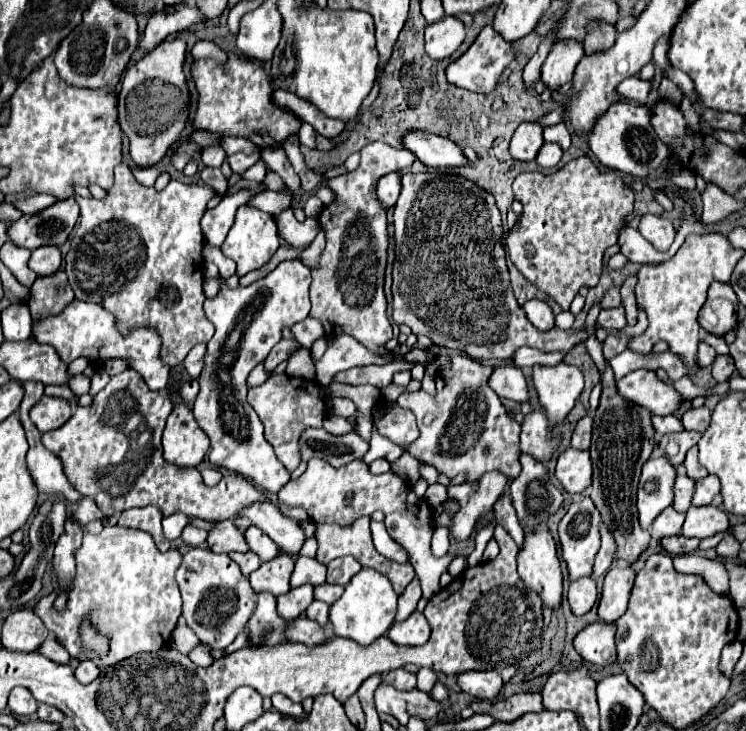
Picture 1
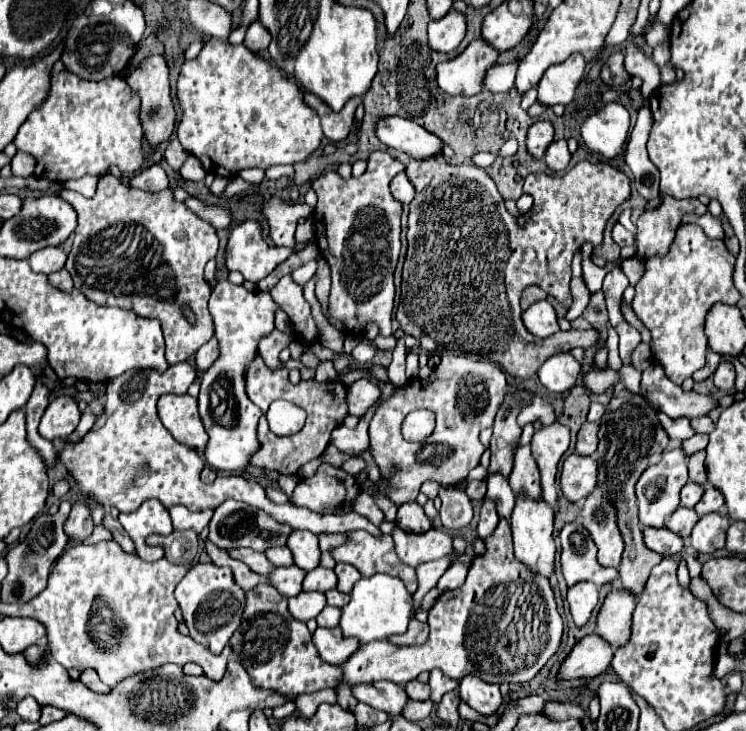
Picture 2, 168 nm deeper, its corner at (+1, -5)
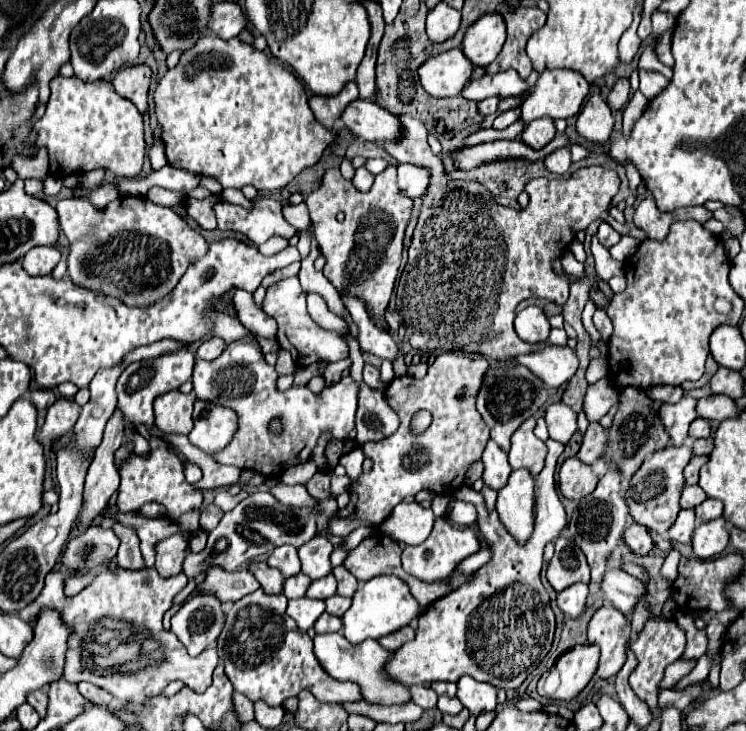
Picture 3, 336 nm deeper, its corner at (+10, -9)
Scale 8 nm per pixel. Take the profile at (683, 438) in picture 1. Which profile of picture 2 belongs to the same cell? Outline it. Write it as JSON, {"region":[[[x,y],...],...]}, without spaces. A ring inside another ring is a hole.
{"region":[[[695,434],[695,436],[687,438],[687,440],[683,440],[683,442],[681,442],[681,448],[683,448],[683,452],[685,452],[687,456],[691,456],[691,454],[695,454],[695,452],[699,452],[699,450],[705,450],[707,442],[709,442],[709,438],[707,438],[705,434]]]}

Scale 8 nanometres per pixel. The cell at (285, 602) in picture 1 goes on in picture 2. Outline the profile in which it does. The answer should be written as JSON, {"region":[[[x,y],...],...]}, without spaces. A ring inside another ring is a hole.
{"region":[[[301,592],[293,598],[289,598],[289,612],[295,616],[295,620],[307,622],[315,618],[325,606],[325,594],[323,592]]]}

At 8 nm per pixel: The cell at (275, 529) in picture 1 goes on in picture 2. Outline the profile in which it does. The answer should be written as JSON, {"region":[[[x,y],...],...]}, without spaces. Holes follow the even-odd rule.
{"region":[[[293,530],[291,538],[287,538],[287,548],[293,554],[295,566],[303,568],[303,570],[313,570],[319,564],[319,544],[317,544],[317,536],[311,534],[309,530]]]}

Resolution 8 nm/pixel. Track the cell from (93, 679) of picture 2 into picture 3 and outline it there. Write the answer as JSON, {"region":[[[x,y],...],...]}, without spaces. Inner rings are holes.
{"region":[[[80,682],[78,688],[80,688],[80,694],[82,694],[90,704],[106,706],[106,704],[110,704],[110,700],[112,700],[112,694],[110,694],[110,692],[102,690],[102,688],[98,688],[98,686],[90,684],[90,682]]]}

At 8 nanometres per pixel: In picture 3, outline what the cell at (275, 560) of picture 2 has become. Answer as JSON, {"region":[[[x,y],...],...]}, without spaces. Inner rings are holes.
{"region":[[[278,546],[268,558],[268,566],[278,568],[286,578],[298,574],[300,572],[298,550],[294,546]]]}

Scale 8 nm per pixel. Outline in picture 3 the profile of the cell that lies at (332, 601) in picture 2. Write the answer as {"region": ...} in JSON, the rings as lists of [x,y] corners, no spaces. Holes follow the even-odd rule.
{"region":[[[332,596],[326,600],[326,612],[334,614],[334,616],[342,616],[352,604],[352,598],[344,598],[344,596]]]}

